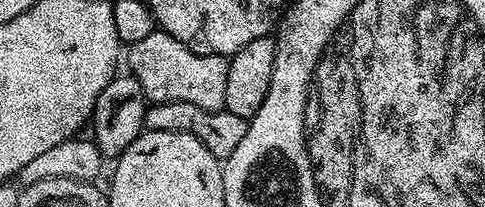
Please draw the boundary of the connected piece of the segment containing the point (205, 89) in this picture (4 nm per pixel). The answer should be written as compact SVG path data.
M154 29L151 37L143 37L143 41L128 44L127 59L128 55L128 74L133 75L135 81L139 81L146 100L150 104L166 103L167 101L188 101L191 105L199 105L199 109L207 109L208 111L225 110L227 69L229 68L229 59L226 56L195 53L191 49L187 49L187 45L183 45L183 41L175 41L175 37L171 37L160 29Z

